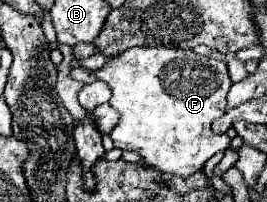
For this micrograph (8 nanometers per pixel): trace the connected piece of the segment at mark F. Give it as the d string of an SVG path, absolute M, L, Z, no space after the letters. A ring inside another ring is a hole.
M136 47L114 55L104 67L92 71L92 75L112 89L109 104L120 113L120 121L111 132L114 146L142 155L150 167L178 177L190 177L200 171L212 155L228 147L230 139L226 135L214 135L210 131L212 121L224 115L226 93L232 85L224 61L196 55L194 51L178 47Z

